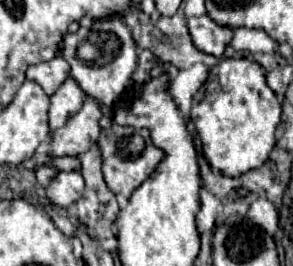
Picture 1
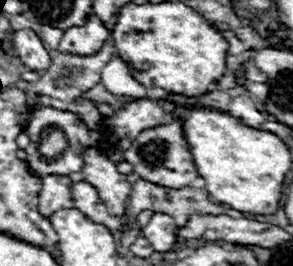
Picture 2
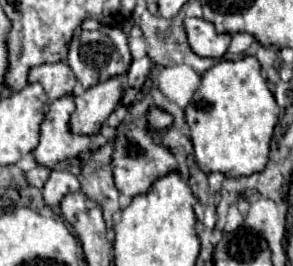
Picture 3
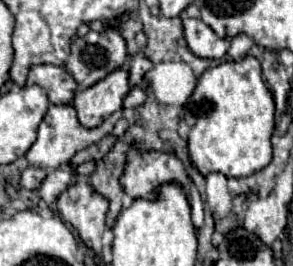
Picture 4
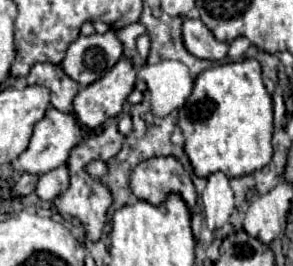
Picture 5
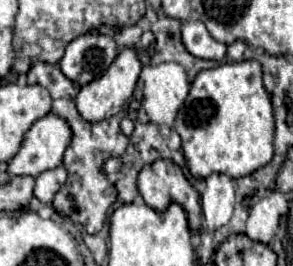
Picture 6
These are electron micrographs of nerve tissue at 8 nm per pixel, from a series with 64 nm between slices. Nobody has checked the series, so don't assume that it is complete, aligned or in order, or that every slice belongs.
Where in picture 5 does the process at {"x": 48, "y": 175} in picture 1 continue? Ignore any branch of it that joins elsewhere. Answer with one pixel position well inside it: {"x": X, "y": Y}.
{"x": 25, "y": 185}

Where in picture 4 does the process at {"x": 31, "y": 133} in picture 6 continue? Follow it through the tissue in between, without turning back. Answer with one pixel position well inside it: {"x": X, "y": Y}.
{"x": 60, "y": 137}

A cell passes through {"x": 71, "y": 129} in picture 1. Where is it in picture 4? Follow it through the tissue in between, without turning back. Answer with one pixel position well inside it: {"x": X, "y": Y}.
{"x": 93, "y": 105}

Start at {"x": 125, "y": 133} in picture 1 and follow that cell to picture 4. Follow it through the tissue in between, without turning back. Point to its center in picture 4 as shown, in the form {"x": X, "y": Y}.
{"x": 146, "y": 172}

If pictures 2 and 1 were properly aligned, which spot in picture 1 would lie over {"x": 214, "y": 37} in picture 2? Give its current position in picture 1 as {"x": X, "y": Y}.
{"x": 262, "y": 153}

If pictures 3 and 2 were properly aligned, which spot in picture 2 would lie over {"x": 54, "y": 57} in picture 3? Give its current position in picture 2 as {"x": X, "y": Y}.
{"x": 39, "y": 185}

